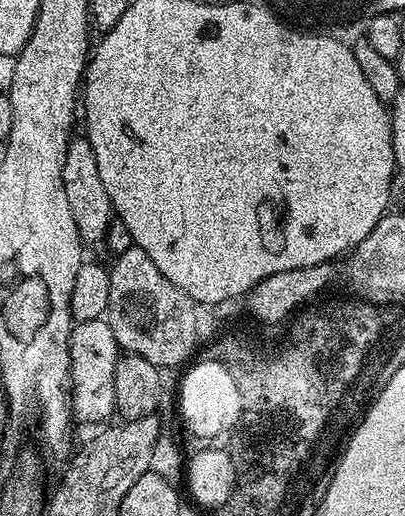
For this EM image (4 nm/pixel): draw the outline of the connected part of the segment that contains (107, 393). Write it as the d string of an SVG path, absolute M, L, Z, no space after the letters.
M107 318L76 323L70 337L70 381L72 386L72 414L84 423L100 423L113 418L116 410L114 401L114 369L121 357L121 349L110 329Z

